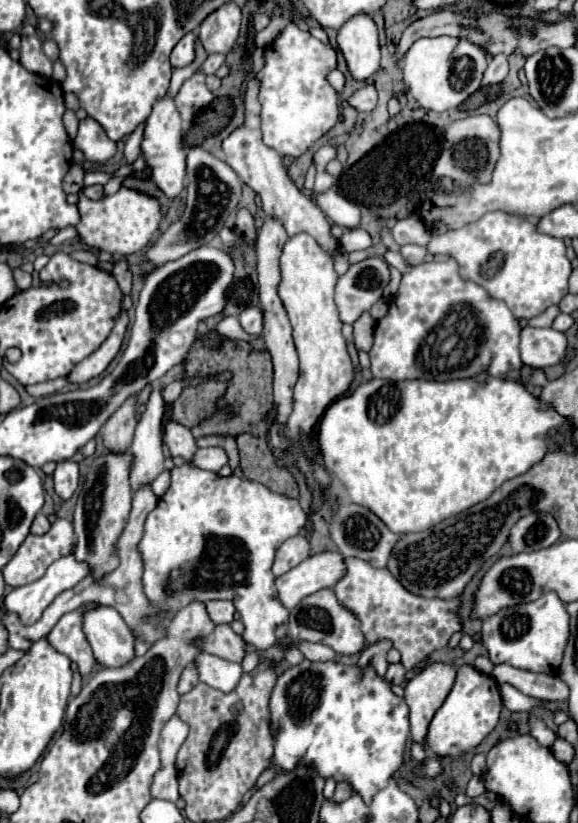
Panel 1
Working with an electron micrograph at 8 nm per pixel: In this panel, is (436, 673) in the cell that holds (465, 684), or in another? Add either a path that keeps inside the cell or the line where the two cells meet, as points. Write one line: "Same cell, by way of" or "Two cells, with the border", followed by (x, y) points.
Two cells, with the border (424, 745), (433, 716), (441, 708), (447, 696), (449, 696), (449, 692), (453, 689), (456, 680), (456, 667)

